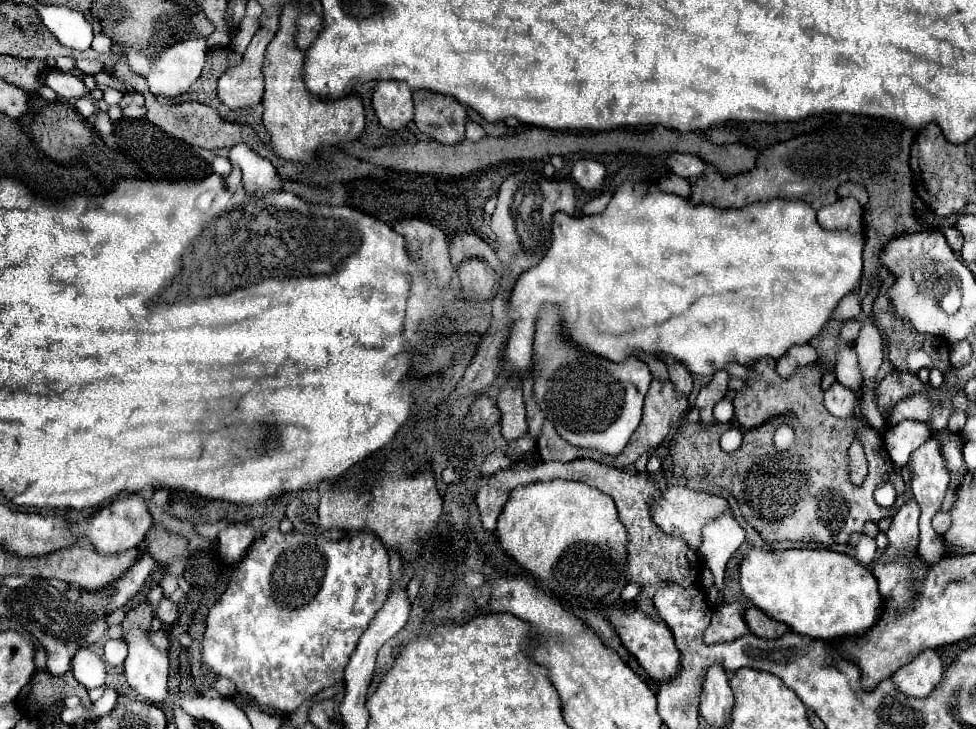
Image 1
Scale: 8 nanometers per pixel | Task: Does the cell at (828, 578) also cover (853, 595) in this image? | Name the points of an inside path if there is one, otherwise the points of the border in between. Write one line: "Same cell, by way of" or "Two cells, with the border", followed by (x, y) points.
Same cell, by way of (842, 587)

